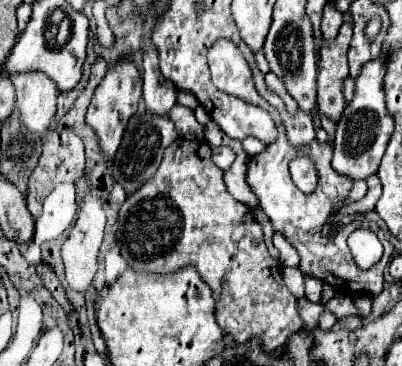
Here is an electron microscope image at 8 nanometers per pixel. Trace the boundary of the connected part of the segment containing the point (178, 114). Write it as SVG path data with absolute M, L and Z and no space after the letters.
M175 103L173 109L169 111L171 121L175 123L177 131L181 137L187 137L187 139L203 139L203 125L199 125L199 121L195 121L195 115L191 109L187 109L185 105L179 105Z

